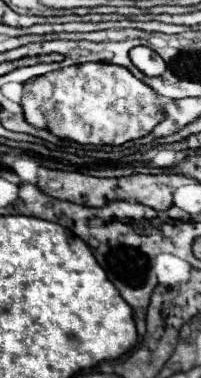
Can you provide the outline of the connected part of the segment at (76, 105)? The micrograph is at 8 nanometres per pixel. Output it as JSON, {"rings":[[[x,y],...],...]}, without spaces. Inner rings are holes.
{"rings":[[[86,62],[74,64],[68,68],[60,68],[48,72],[44,76],[36,76],[24,84],[24,96],[20,98],[20,108],[24,120],[34,128],[46,128],[56,138],[72,140],[78,144],[94,144],[94,146],[122,146],[130,140],[138,140],[154,130],[166,118],[164,104],[158,92],[146,84],[142,78],[136,78],[128,68],[106,64],[106,62]]]}

